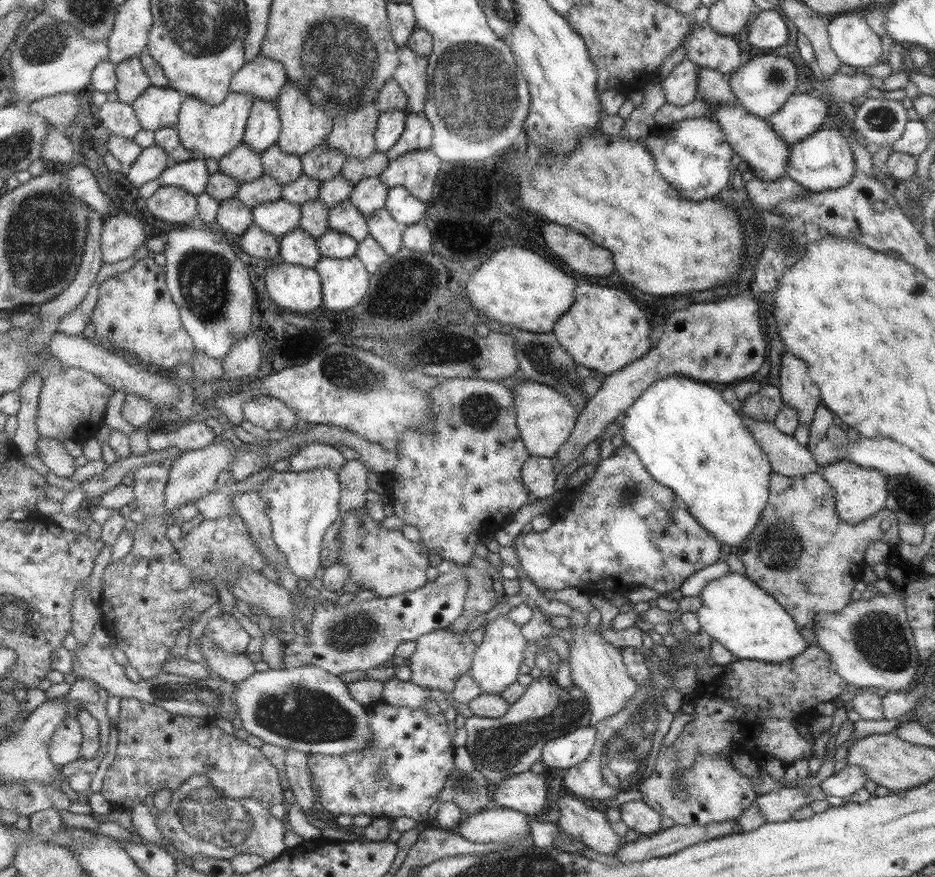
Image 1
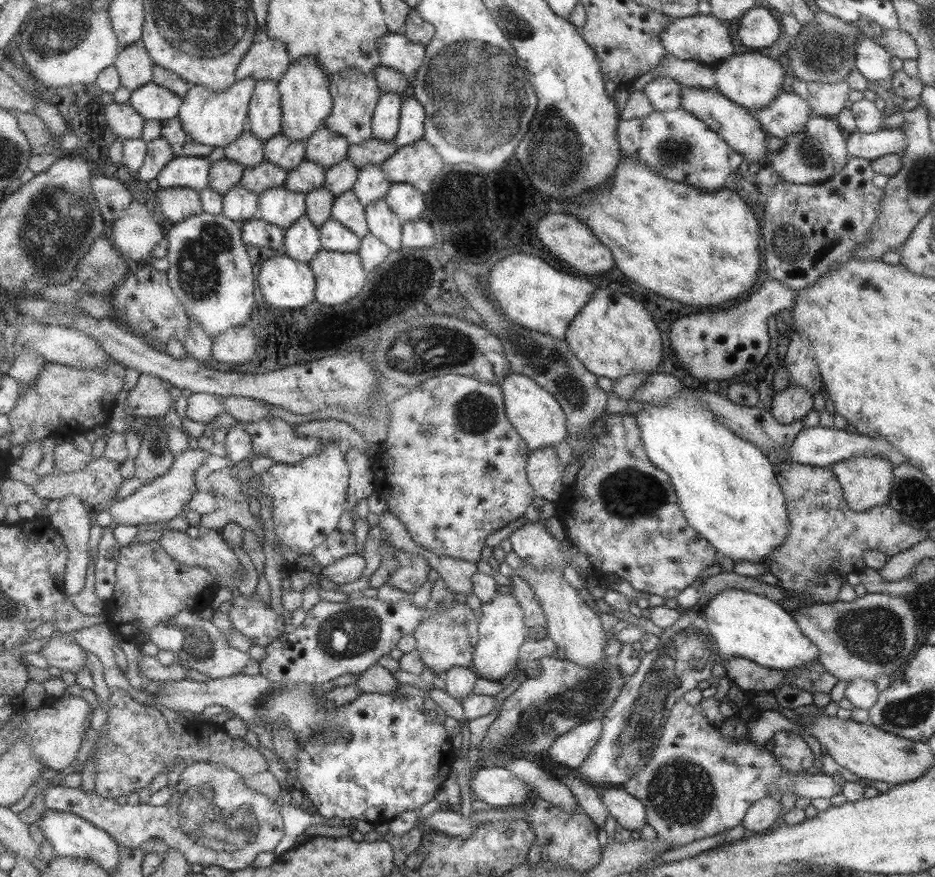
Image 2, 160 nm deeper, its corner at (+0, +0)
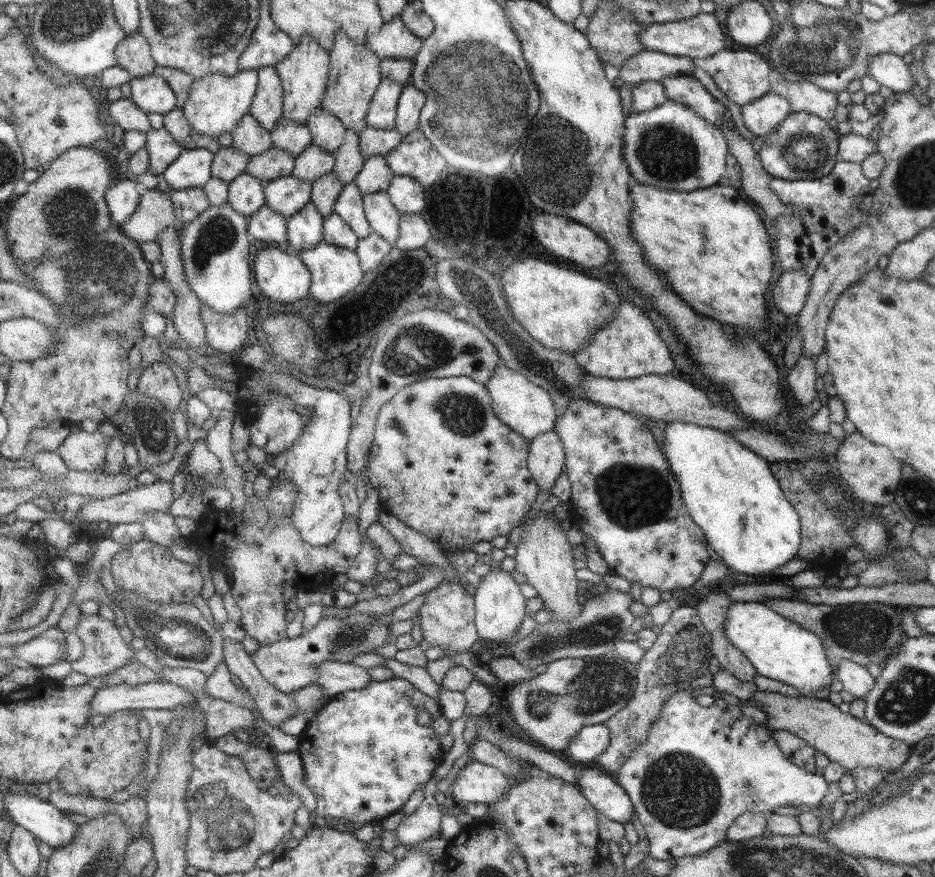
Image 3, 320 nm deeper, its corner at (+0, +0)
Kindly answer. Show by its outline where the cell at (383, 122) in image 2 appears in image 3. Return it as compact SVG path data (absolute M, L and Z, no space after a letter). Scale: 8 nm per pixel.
M385 77L382 79L368 108L366 121L369 127L379 130L393 130L395 126L396 104L402 84Z

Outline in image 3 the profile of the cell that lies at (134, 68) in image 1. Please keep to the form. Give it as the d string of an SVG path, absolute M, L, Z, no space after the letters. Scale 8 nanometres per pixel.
M141 30L127 35L127 38L119 43L116 53L118 64L126 68L134 78L151 75L158 66L152 54L150 40Z

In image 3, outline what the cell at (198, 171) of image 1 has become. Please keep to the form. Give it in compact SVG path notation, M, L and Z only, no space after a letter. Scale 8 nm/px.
M199 148L184 150L164 173L164 179L172 190L205 187L212 180L215 154Z

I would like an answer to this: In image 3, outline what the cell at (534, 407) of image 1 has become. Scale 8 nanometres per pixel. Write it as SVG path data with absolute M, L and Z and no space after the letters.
M497 364L484 385L487 394L490 394L490 405L493 406L495 416L523 438L531 440L543 431L554 429L556 408L553 399L546 390L535 386L535 383L518 371Z

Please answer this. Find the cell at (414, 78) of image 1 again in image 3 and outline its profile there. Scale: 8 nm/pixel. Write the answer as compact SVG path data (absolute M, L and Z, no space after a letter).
M395 15L379 29L371 27L367 33L366 45L382 60L391 57L411 59L423 45L423 40L403 24L400 15Z

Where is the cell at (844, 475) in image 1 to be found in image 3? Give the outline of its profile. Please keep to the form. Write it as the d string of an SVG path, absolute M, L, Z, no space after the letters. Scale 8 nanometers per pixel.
M857 431L845 435L833 452L837 462L837 478L849 490L851 496L868 507L886 505L894 502L902 476L903 463L895 459L892 452L884 446L876 445Z

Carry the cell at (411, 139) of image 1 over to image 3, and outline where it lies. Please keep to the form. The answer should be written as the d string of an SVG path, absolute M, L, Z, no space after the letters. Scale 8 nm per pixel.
M411 82L402 85L395 115L395 130L401 138L418 128L418 116L426 102L427 96Z

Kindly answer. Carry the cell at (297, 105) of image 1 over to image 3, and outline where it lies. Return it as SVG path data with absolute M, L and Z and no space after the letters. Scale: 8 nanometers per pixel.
M305 33L302 41L296 44L295 50L274 67L278 70L286 90L284 116L307 124L310 114L322 106L330 77L330 52L315 37Z

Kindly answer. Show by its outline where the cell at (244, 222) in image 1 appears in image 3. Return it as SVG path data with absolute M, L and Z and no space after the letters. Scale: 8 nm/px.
M241 174L230 184L229 204L240 214L251 217L267 205L266 186L266 182L251 174Z

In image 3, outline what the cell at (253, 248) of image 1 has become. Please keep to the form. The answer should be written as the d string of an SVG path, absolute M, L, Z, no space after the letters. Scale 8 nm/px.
M267 205L251 217L251 234L265 242L285 242L288 240L289 219L281 216L279 212L271 210Z

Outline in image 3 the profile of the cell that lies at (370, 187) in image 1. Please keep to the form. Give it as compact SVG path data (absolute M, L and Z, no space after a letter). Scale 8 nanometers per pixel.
M371 156L366 158L362 173L357 176L357 186L363 194L387 191L395 179L386 156Z

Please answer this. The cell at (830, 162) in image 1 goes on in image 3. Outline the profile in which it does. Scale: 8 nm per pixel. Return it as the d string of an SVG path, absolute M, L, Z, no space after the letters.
M789 113L774 130L763 140L758 156L765 173L771 178L811 180L827 177L834 168L837 158L837 134L827 126L827 120L809 113Z

